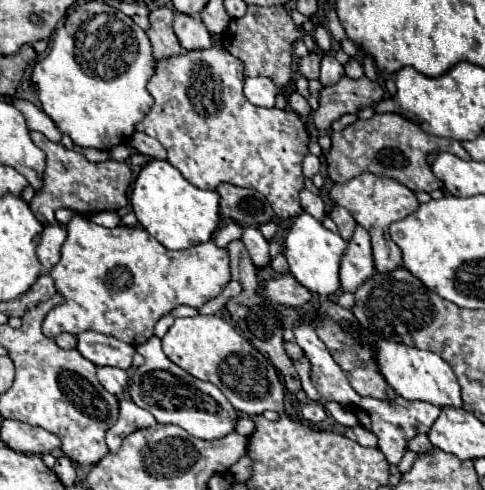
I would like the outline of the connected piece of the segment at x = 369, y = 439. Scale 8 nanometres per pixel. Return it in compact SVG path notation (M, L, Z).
M356 426L356 428L348 428L348 430L344 430L344 436L356 440L356 442L362 444L362 446L370 446L370 448L376 448L376 446L378 446L378 438L374 436L374 432L370 432L370 430L362 428L362 426Z

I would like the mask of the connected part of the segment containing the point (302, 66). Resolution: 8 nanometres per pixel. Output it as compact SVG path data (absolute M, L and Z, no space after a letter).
M308 54L306 58L298 60L298 70L300 74L304 74L308 80L318 80L320 78L320 62L322 62L324 54Z

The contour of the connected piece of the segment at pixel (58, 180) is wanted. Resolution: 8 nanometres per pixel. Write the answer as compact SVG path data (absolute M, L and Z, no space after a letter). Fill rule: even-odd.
M30 132L34 144L46 152L46 170L42 190L30 200L30 210L42 224L56 224L54 212L58 208L70 208L80 214L96 214L104 210L118 210L128 204L126 190L132 182L132 170L126 162L106 160L106 162L88 162L84 154L68 150L62 142L50 142L40 132Z

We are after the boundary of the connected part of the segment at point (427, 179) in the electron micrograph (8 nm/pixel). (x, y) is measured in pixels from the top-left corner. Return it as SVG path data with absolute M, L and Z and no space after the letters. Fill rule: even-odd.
M374 114L370 120L358 120L346 126L340 132L332 134L332 148L326 154L328 174L336 184L344 184L350 178L362 172L374 172L378 176L394 178L406 184L412 192L432 192L442 188L442 180L438 180L428 164L428 154L432 152L450 152L462 160L468 160L468 152L462 148L458 140L438 138L434 134L424 132L418 124L402 118L400 114Z

